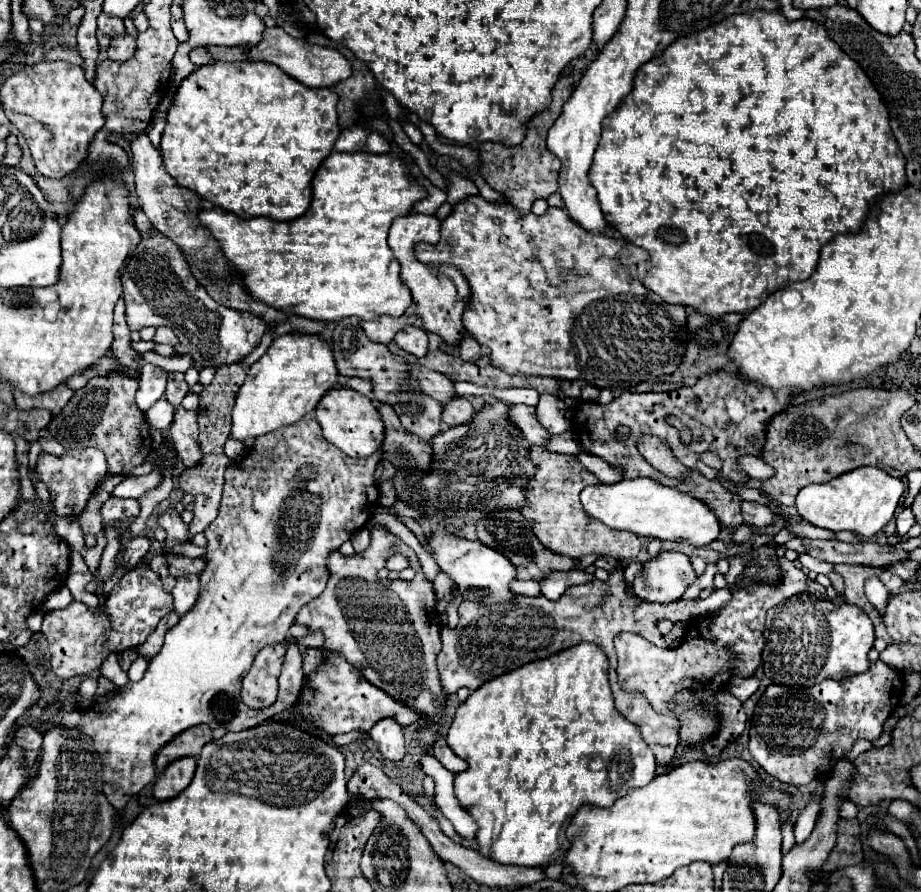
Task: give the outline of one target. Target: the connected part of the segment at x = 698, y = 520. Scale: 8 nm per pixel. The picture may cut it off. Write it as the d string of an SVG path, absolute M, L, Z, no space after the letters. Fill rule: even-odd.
M651 478L621 480L615 484L593 484L583 488L583 510L589 518L599 520L615 530L627 530L649 540L689 542L693 546L709 544L717 538L721 526L717 516L699 500L677 488L667 488Z

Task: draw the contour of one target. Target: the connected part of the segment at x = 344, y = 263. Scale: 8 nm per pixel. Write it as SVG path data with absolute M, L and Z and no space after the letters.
M331 152L319 166L311 186L311 206L303 216L289 222L275 222L271 218L241 220L223 208L201 210L199 222L219 242L221 252L241 274L253 300L321 322L339 322L349 316L363 320L401 316L413 304L413 298L399 278L399 262L387 244L387 232L393 218L409 214L413 204L425 198L425 190L411 180L399 156L369 152Z

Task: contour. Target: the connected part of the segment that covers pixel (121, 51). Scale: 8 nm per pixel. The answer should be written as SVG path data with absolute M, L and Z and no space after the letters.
M123 34L123 36L115 36L111 40L111 46L107 48L107 58L113 60L113 62L127 62L135 56L135 40L129 36L129 34Z

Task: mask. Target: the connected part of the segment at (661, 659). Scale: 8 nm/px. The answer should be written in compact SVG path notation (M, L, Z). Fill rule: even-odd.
M777 558L777 562L785 570L785 576L781 578L779 586L775 586L775 588L731 586L733 600L727 606L723 606L721 610L717 610L713 616L703 616L703 618L689 622L689 632L687 632L683 644L677 648L671 648L671 650L657 648L651 642L643 640L643 636L633 634L633 632L621 632L619 636L615 636L615 650L617 650L617 658L619 658L617 676L619 676L621 688L625 692L643 694L657 712L673 710L681 718L679 738L691 746L701 744L705 738L709 738L711 734L717 732L719 724L715 718L715 710L705 706L705 704L713 702L713 694L727 684L731 674L751 676L755 672L755 668L761 664L761 652L765 646L763 630L765 630L767 610L777 606L781 600L791 598L801 592L821 594L825 598L823 586L819 582L807 578L807 574L801 568L797 568L793 562L789 562L785 558ZM731 652L739 654L741 660L737 664L727 662ZM681 688L689 688L695 694L695 706L689 710L671 706L675 692L679 692Z

